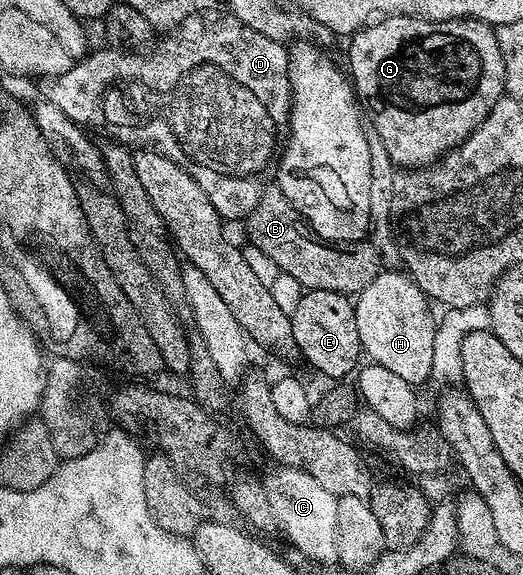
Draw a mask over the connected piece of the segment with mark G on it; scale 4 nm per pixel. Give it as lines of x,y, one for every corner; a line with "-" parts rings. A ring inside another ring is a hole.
382,16
357,30
347,42
347,71
367,114
368,124
371,129
373,124
376,140
387,151
394,166
403,167
405,171
420,171
432,166
462,145
480,127
483,119
487,119
491,107
495,107
505,93
503,55
499,55
494,26
485,21
428,21
422,16

